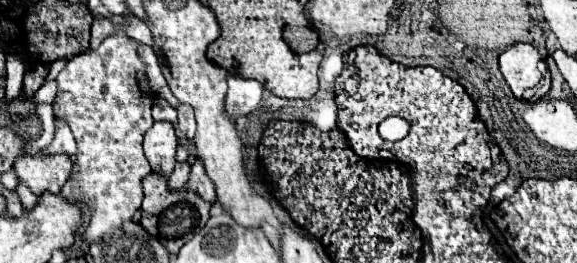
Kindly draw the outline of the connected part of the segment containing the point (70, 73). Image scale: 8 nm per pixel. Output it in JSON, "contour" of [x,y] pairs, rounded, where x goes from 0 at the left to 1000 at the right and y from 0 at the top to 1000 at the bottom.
{"contour":[[[201,91],[198,129],[166,190],[118,228],[97,297],[101,350],[90,426],[121,479],[135,548],[118,692],[125,760],[153,814],[142,897],[149,928],[177,920],[184,890],[211,875],[215,844],[229,837],[246,768],[246,677],[263,654],[246,578],[246,525],[267,471],[263,395],[270,365],[256,319],[253,236],[239,205],[243,160],[225,144],[215,99]]]}

